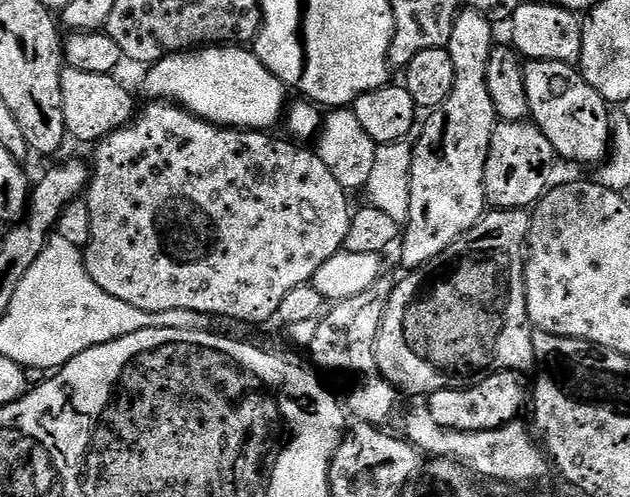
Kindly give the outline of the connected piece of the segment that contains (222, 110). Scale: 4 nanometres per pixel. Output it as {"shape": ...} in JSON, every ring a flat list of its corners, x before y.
{"shape":[[199,46,184,52,172,52,162,60,149,65,146,72,146,92,158,102,177,104,194,113,209,124,221,124,227,128,243,130,270,130,274,123,283,119,288,108,288,89,273,76,246,46]]}

